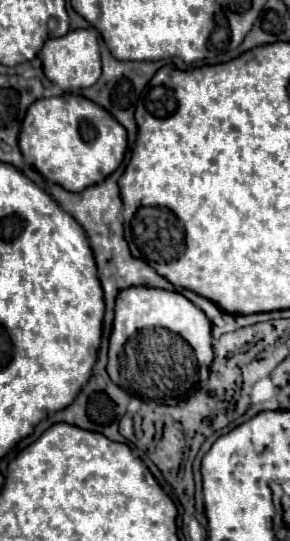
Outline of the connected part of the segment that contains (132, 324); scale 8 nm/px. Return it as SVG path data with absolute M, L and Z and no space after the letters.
M128 287L118 293L106 371L126 393L178 405L208 381L210 361L210 321L184 295L154 287Z

